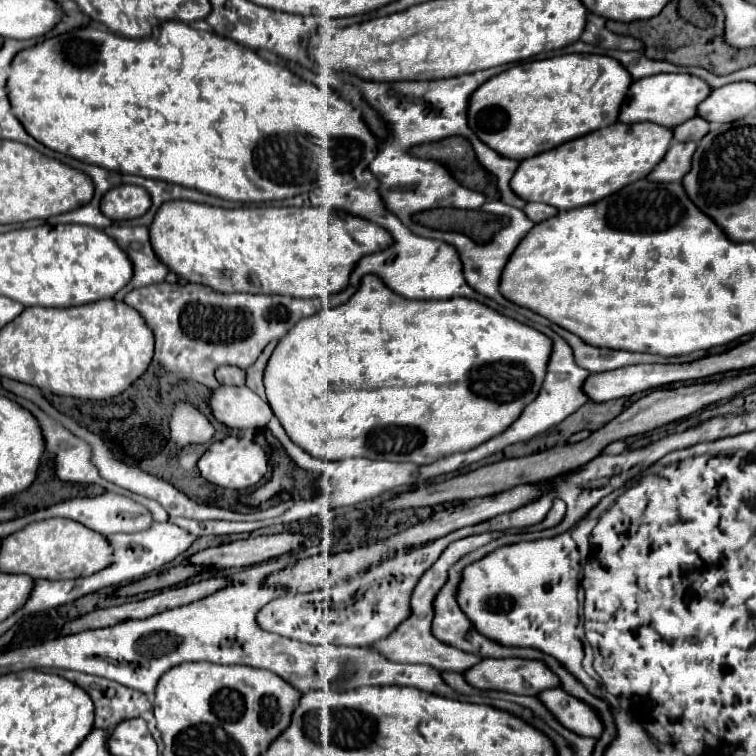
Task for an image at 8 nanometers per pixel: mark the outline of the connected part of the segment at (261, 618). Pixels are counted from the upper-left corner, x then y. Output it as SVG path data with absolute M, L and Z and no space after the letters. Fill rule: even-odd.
M303 595L277 597L259 609L255 619L269 633L303 641Z

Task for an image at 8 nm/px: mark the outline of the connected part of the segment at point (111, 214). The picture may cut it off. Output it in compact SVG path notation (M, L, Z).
M137 185L113 187L101 199L101 213L111 221L141 217L149 207L151 207L149 193Z

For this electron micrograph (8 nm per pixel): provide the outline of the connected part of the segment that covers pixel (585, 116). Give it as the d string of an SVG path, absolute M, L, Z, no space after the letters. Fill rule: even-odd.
M573 53L529 61L491 77L471 93L467 123L493 151L521 161L595 129L613 125L631 81L623 65L607 55Z

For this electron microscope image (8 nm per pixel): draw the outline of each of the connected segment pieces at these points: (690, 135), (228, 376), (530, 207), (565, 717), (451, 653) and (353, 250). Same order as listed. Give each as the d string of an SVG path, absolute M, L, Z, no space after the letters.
M695 115L673 129L673 139L681 141L681 143L699 141L699 137L703 137L703 133L707 133L707 129L709 129L709 123L703 121L699 115Z
M231 365L217 367L215 377L221 385L245 385L245 371L239 367L231 367Z
M527 203L523 213L533 221L533 223L539 223L539 221L545 221L547 217L553 217L557 213L557 209L551 209L551 205L545 205L545 203Z
M559 687L547 689L537 697L565 729L581 737L599 739L599 733L603 731L603 723L599 721L599 717L595 717L593 709L587 709L587 705L583 705L583 701L575 701L573 697L567 697L567 693L563 693L563 689Z
M487 531L487 533L479 533L479 535L469 535L463 537L459 541L453 541L443 553L441 557L435 561L435 565L431 565L431 569L427 569L427 573L423 573L423 577L419 579L419 583L415 585L413 593L411 593L411 615L397 625L395 631L391 631L387 637L375 641L371 645L371 649L375 649L377 653L381 653L385 659L395 661L395 663L419 663L419 665L429 665L437 671L457 671L463 673L469 669L469 665L479 663L479 657L471 655L471 653L463 653L447 643L441 643L439 639L433 637L431 633L431 601L435 599L435 593L443 587L443 581L447 581L447 569L463 555L471 553L471 549L479 549L479 545L485 545L491 539L497 539L501 533L499 531Z
M165 201L153 217L153 223L149 227L149 237L151 237L151 247L157 255L157 259L163 261L163 265L169 271L173 271L175 275L179 275L181 279L185 279L189 283L199 283L199 285L211 287L217 293L265 293L265 295L321 297L321 299L327 299L329 295L339 293L347 287L349 271L355 267L359 257L365 257L367 253L387 249L391 245L391 235L383 227L379 227L371 221L365 221L361 217L355 217L351 213L337 211L337 209L327 209L327 207L239 207L239 209L221 209L221 207L201 205L201 203L193 203L193 201Z

